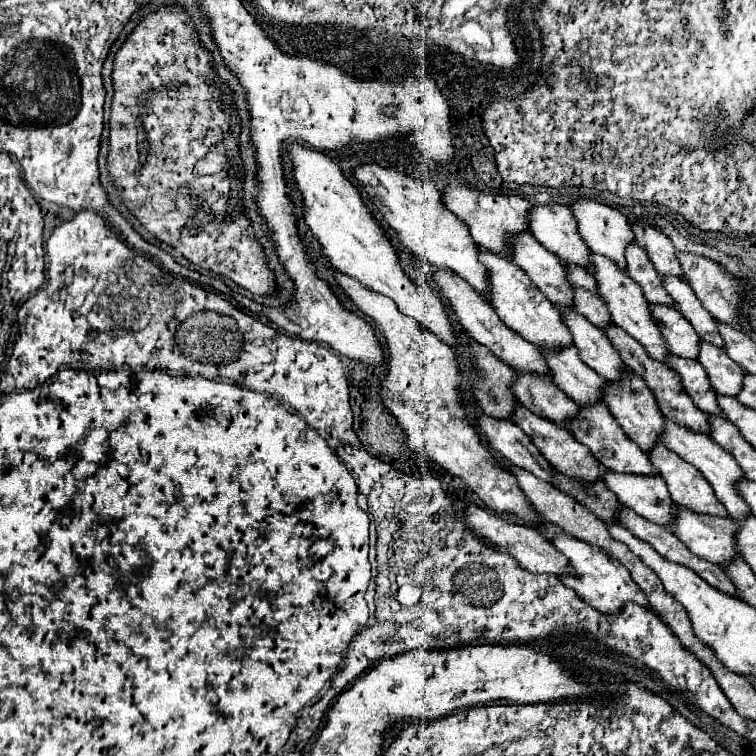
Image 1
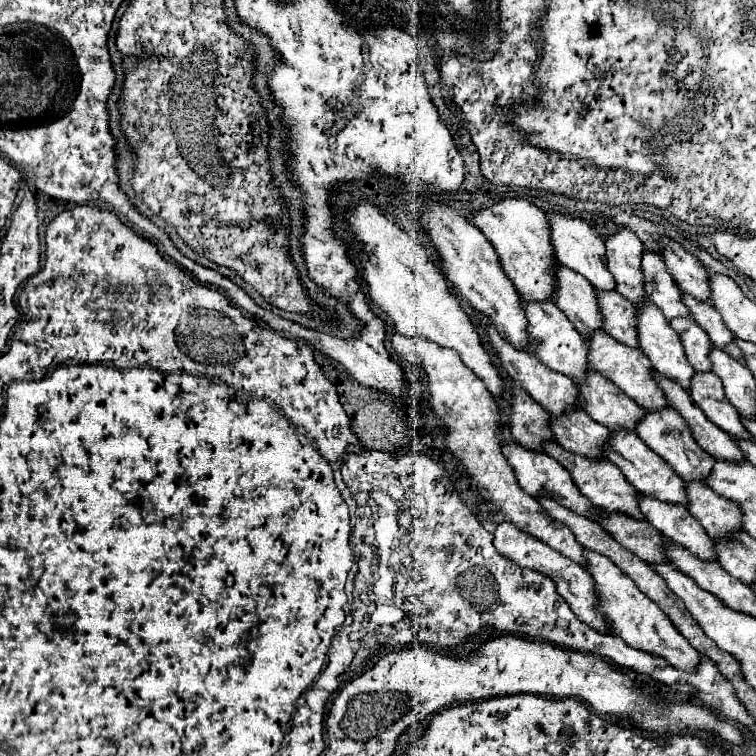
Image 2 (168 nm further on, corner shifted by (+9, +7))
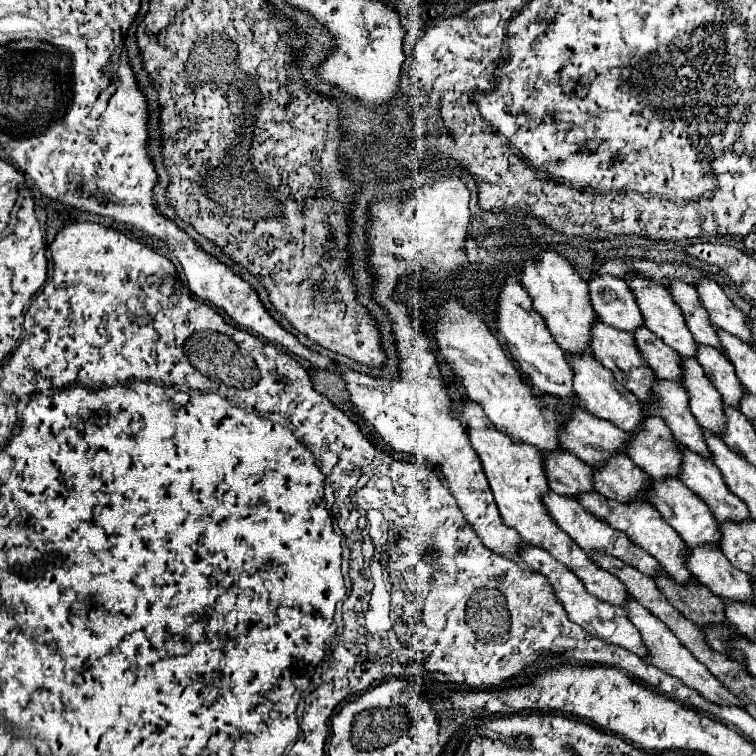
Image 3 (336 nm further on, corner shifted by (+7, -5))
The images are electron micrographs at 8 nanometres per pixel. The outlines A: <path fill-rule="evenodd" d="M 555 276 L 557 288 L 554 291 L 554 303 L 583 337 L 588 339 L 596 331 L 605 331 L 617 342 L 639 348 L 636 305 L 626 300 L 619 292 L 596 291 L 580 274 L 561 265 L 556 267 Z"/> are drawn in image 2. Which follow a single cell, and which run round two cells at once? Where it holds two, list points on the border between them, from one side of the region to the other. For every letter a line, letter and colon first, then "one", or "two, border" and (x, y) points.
A: two, border (596, 291), (597, 305), (600, 308), (604, 330)

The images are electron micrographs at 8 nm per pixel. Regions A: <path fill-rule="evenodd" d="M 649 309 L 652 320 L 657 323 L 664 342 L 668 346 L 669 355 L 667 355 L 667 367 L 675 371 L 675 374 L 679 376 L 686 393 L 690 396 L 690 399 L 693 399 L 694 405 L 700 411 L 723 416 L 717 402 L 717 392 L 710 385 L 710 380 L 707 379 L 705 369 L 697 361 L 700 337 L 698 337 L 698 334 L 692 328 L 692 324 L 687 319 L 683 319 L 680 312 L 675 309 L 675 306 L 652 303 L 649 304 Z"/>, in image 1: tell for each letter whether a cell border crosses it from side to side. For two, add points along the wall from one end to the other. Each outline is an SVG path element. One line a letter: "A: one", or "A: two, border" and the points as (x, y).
A: two, border (669, 354), (677, 354), (696, 360)

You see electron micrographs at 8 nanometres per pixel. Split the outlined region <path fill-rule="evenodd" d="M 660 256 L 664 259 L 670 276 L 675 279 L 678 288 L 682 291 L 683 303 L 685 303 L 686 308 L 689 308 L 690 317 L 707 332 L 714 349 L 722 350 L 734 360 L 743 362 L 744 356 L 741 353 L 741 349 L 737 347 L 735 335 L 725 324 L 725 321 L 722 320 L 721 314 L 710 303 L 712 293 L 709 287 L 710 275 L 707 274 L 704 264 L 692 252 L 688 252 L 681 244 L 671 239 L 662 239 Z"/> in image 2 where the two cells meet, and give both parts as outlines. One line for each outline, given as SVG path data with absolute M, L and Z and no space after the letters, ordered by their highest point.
M662 239L660 256L682 293L693 295L701 302L710 303L710 275L707 274L704 264L692 252L688 252L674 240Z
M682 293L682 299L686 308L689 308L690 317L707 332L714 349L722 350L734 360L743 362L744 356L741 349L737 347L735 335L713 305L701 302L688 293Z

